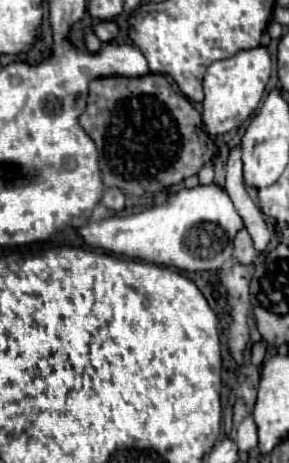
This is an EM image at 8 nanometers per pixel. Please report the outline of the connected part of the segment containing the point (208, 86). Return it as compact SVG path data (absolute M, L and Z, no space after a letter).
M259 46L253 50L241 50L233 58L213 62L203 78L203 132L219 136L239 128L259 106L265 86L271 76L271 60L267 48Z

